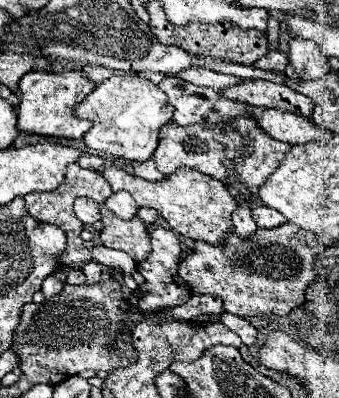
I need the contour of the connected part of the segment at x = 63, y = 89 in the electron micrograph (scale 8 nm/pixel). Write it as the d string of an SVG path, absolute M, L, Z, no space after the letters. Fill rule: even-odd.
M32 71L20 79L20 105L18 105L18 123L16 127L24 133L36 133L44 137L64 137L64 139L82 139L84 133L92 127L90 121L78 119L74 107L92 93L94 83L90 83L80 71L62 71L62 73L44 73Z

